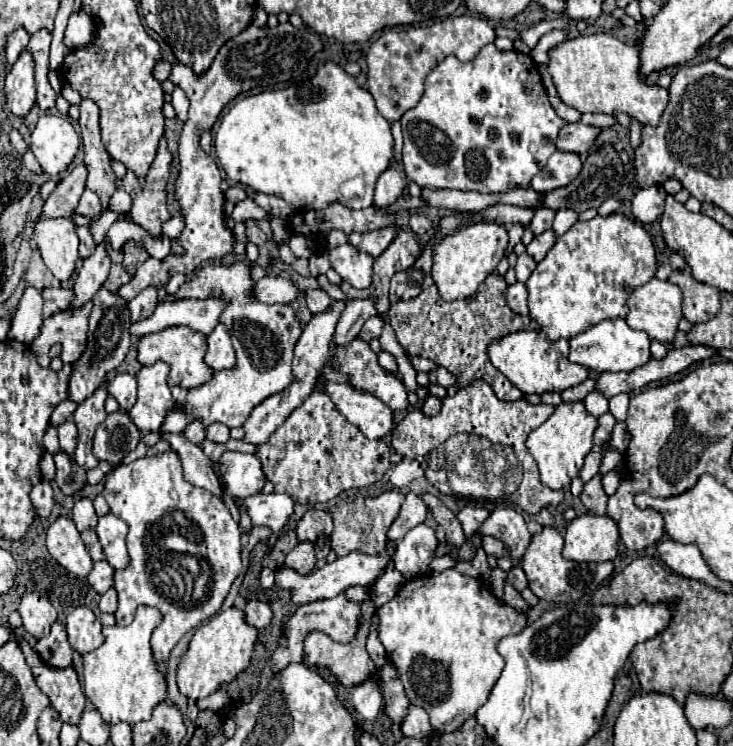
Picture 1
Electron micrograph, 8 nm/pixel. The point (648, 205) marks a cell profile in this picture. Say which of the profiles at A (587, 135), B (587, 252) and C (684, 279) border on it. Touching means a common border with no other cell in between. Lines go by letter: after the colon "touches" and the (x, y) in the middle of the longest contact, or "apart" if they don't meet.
A: apart
B: touches (639, 222)
C: apart

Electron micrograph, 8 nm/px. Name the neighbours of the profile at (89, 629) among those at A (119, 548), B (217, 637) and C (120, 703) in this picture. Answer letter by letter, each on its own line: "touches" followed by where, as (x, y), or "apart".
A: apart
B: apart
C: touches (100, 644)

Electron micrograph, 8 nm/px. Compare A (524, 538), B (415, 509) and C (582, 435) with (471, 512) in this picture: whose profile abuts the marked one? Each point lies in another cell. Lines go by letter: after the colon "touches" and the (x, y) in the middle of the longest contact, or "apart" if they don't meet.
A: touches (484, 522)
B: apart
C: apart

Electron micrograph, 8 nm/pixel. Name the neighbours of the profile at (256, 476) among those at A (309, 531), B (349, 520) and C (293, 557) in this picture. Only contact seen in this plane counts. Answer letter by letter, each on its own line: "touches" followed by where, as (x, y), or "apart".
A: apart
B: apart
C: apart

